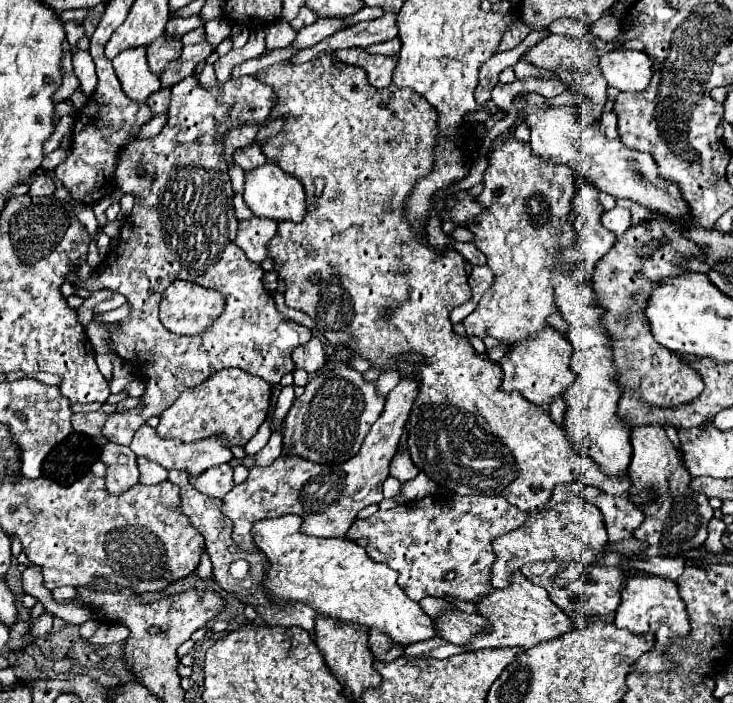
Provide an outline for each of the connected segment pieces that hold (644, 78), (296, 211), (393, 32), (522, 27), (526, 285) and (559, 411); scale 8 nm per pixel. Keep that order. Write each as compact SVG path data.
M613 49L601 55L599 71L619 91L643 91L653 75L651 59L643 51Z
M265 163L257 169L245 171L245 191L243 191L243 199L247 203L247 207L253 211L253 215L257 217L267 217L267 219L289 219L295 223L301 223L301 219L305 217L305 207L307 207L307 197L305 197L305 189L303 183L281 171L275 163Z
M385 13L379 19L357 23L345 31L339 31L337 35L331 35L329 39L317 43L313 47L301 49L291 61L307 63L313 57L317 57L319 53L335 53L337 49L345 49L345 47L369 47L369 45L383 43L383 41L389 41L395 37L397 37L397 15Z
M513 13L513 15L515 15L515 19L511 21L511 27L505 31L505 35L501 37L501 43L499 43L499 47L497 47L497 53L509 51L509 49L517 47L517 45L531 33L529 25L519 17L519 13Z
M503 131L497 139L501 145L489 153L489 167L483 173L483 193L475 197L483 211L467 225L467 229L473 233L475 247L487 257L487 267L493 271L493 285L483 295L479 307L467 315L467 319L463 319L463 325L467 335L491 335L495 339L515 343L517 339L525 339L527 335L541 331L547 325L545 319L557 311L553 301L551 269L555 265L557 251L573 245L575 183L573 171L567 167L549 167L549 163L531 155L529 143L521 143L513 135L509 137L507 131Z
M553 399L551 405L549 405L549 415L551 419L559 425L563 421L563 415L565 415L565 401L563 399Z

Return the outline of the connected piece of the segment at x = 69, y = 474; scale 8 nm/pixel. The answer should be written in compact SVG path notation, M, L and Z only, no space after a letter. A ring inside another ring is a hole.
M71 433L63 443L51 451L51 463L43 461L43 475L57 479L57 483L75 483L85 475L99 459L101 447L97 447L87 435Z

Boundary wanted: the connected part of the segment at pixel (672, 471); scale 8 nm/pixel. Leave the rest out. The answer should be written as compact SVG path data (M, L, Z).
M631 427L631 445L633 445L633 461L629 465L629 477L631 477L631 491L661 491L661 499L657 503L649 503L649 507L643 507L645 521L633 531L636 539L647 541L649 549L643 557L655 557L661 555L659 543L665 539L665 535L673 535L673 545L677 545L677 553L683 551L683 533L689 531L689 547L701 547L707 539L707 523L713 517L713 509L705 495L697 495L689 489L691 475L679 457L679 451L665 435L663 427Z

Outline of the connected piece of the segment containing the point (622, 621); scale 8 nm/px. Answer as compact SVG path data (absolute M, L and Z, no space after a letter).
M629 575L621 589L621 605L615 611L615 625L619 629L629 629L631 633L647 633L653 631L657 637L655 649L647 655L641 655L639 661L633 665L637 671L669 671L673 663L665 659L665 647L677 637L677 635L689 635L689 619L685 611L685 603L679 597L677 583L667 577L655 577L655 575Z

